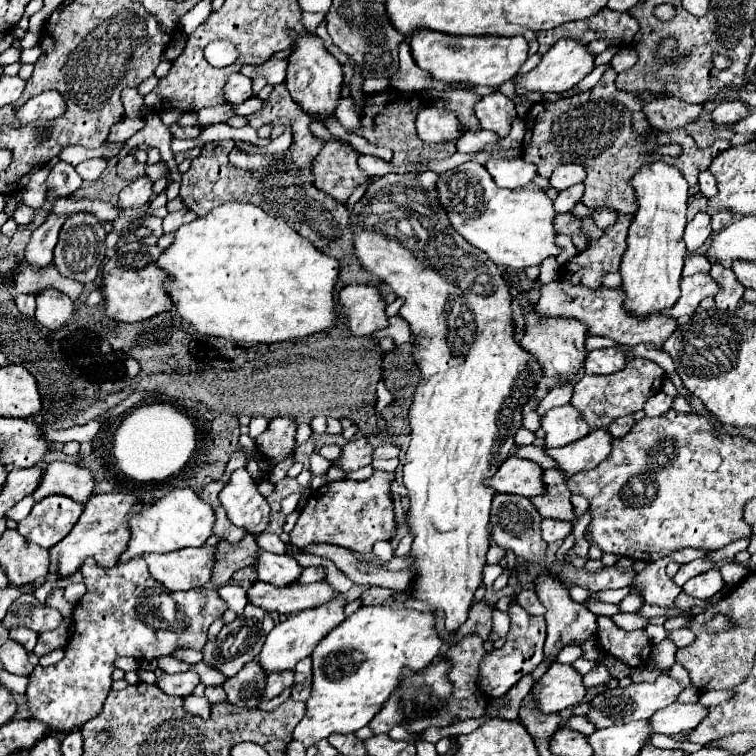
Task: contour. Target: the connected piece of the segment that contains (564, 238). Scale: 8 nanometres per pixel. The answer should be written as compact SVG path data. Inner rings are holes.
M557 234L555 241L562 249L560 255L556 259L556 261L558 261L558 265L566 265L566 261L570 261L570 259L578 254L578 251L569 235Z

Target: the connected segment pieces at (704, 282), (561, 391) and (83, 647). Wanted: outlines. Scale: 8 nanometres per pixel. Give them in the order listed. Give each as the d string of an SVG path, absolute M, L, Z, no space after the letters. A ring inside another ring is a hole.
M696 273L696 275L690 275L690 277L682 277L680 279L680 289L682 289L680 299L670 309L664 309L662 315L670 317L670 319L680 319L684 315L692 315L696 311L698 303L704 297L716 295L720 287L714 285L714 279L710 275Z
M566 381L566 383L560 383L560 385L552 387L552 389L548 391L548 395L540 401L540 405L538 405L536 413L538 413L538 415L546 415L546 411L548 411L548 409L570 403L572 387L574 387L574 385L572 385L572 381Z
M134 557L128 563L120 563L110 569L98 567L96 561L84 561L80 573L84 577L86 595L74 607L72 619L76 629L66 647L66 655L52 667L38 665L30 675L30 685L26 691L32 717L50 725L56 733L76 731L102 711L112 685L114 661L118 657L150 661L156 657L172 655L178 647L200 651L208 639L208 627L228 609L218 591L210 587L166 591L162 583L148 575L146 561L142 557ZM162 593L168 593L176 601L176 609L184 625L170 625L162 617ZM74 667L78 681L74 681Z

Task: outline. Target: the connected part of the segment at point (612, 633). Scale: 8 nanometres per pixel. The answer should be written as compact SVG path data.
M598 615L598 643L600 649L622 661L628 667L642 667L650 661L652 643L644 629L640 631L624 631L610 617Z

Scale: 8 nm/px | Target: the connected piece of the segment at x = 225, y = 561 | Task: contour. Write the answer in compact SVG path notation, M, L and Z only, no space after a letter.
M246 533L246 537L238 543L220 541L216 545L216 549L218 549L218 557L216 557L214 575L212 575L212 581L210 581L214 587L226 585L238 569L244 569L248 565L258 563L260 547L256 545L256 541L250 533Z

